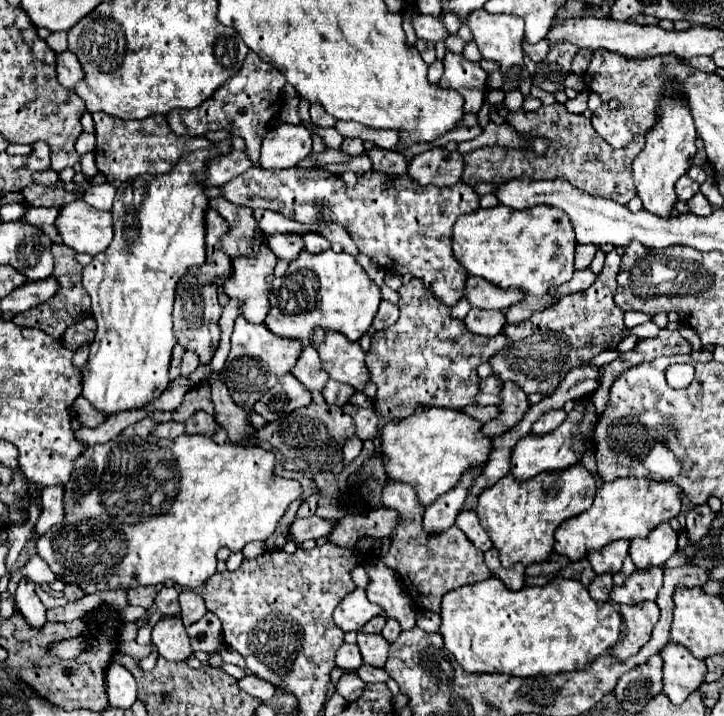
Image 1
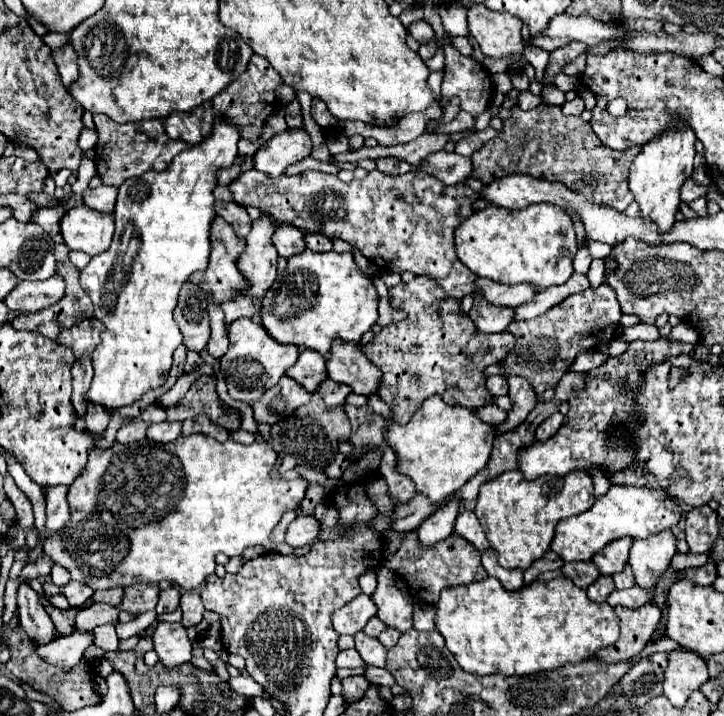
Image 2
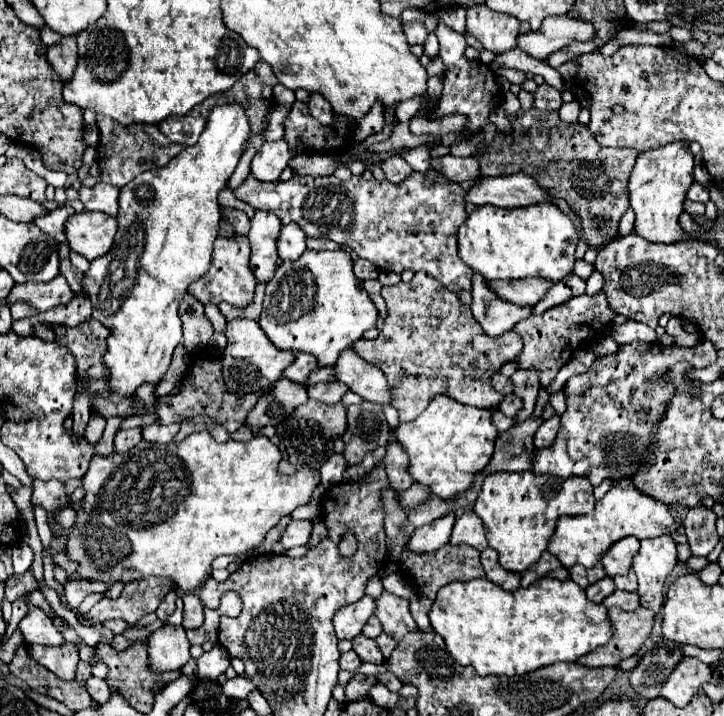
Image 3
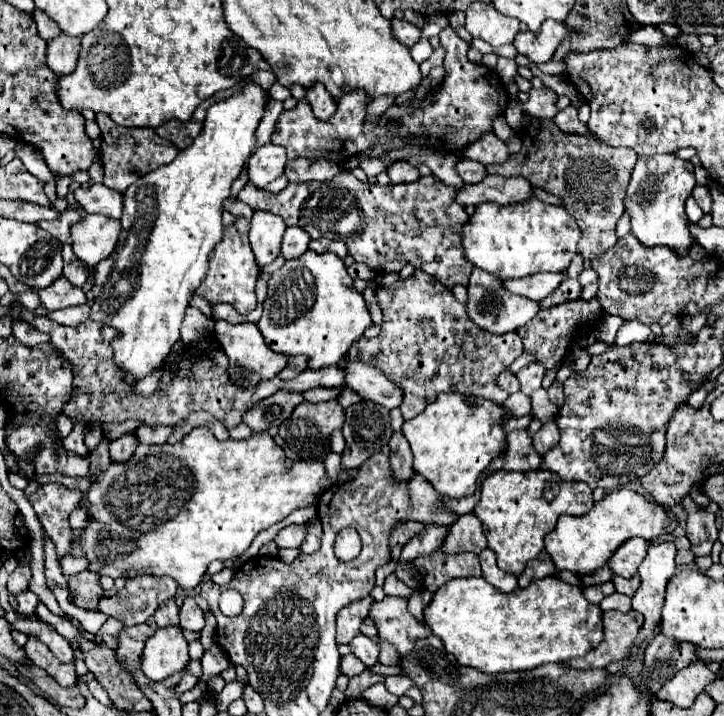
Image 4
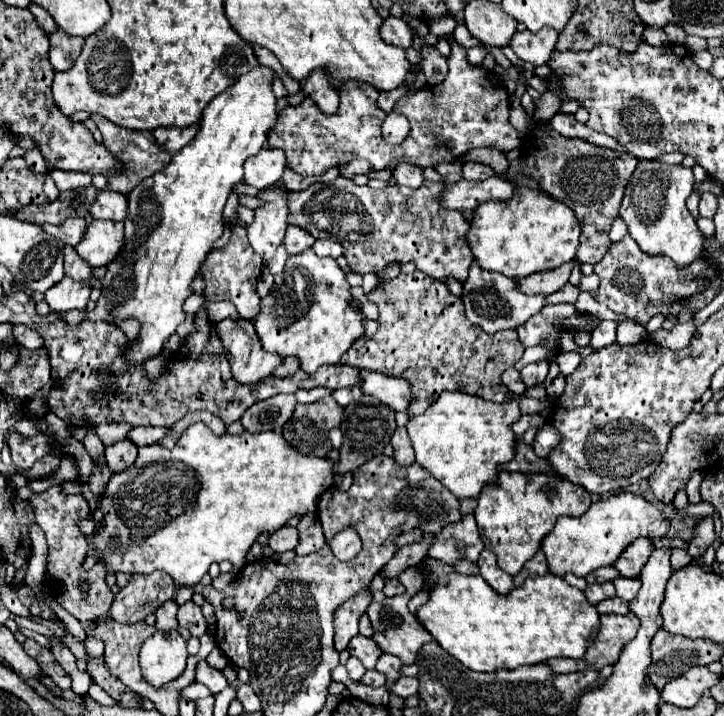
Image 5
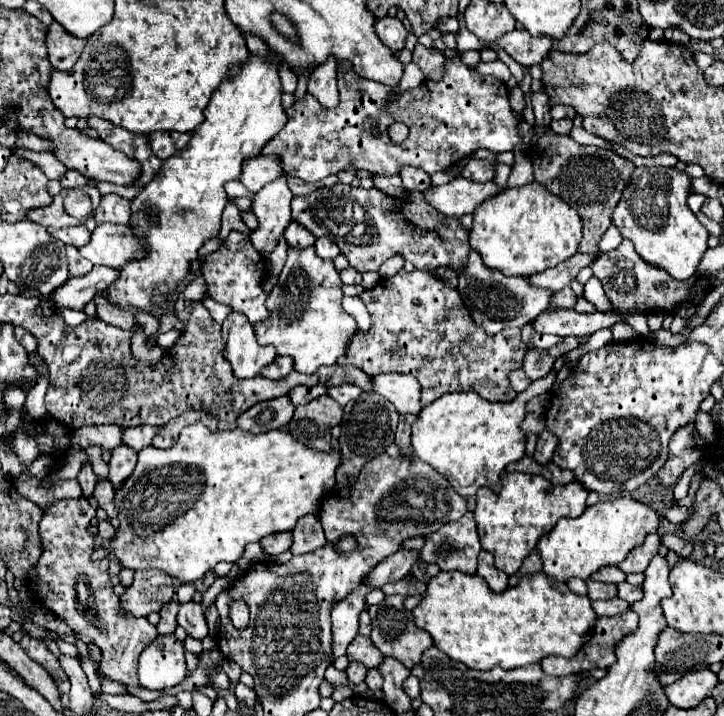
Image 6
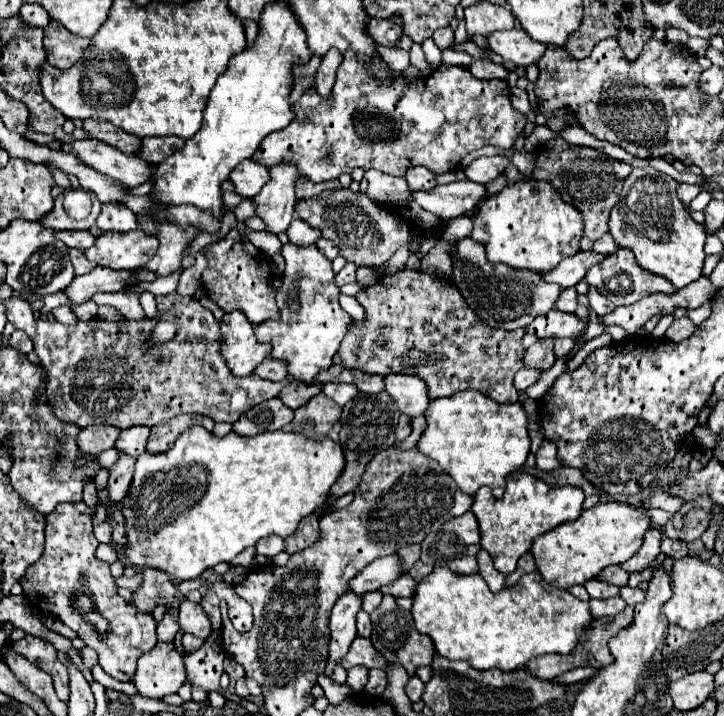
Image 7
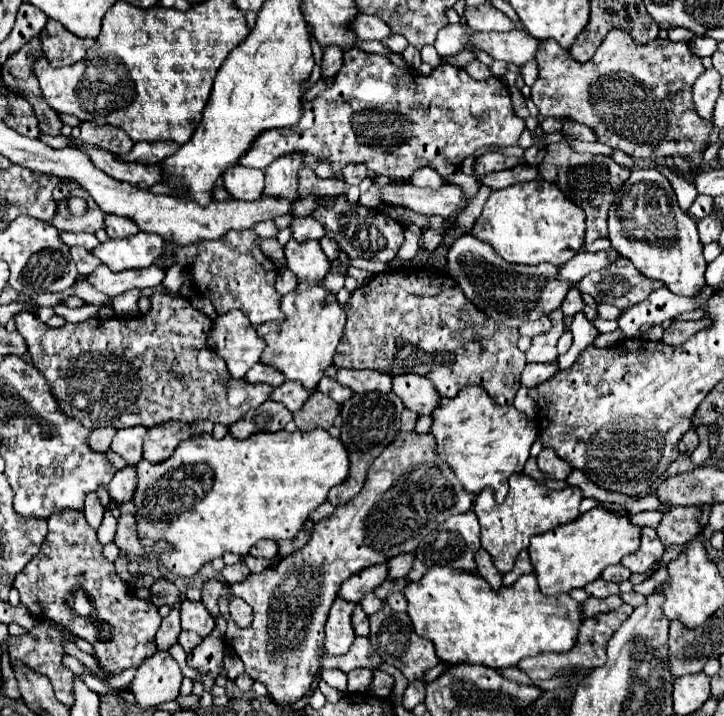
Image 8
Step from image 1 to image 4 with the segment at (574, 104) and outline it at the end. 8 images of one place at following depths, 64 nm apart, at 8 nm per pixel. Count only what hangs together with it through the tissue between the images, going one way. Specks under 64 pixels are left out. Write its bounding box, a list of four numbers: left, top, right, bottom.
[554,106,596,138]

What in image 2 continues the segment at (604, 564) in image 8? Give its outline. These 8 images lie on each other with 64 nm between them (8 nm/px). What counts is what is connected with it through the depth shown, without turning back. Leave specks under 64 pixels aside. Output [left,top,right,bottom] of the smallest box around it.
[552,484,680,562]

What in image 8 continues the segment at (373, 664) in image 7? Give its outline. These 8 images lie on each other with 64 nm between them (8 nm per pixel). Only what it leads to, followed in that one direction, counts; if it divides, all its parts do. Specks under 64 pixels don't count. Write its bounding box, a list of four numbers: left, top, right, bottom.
[322,638,382,674]

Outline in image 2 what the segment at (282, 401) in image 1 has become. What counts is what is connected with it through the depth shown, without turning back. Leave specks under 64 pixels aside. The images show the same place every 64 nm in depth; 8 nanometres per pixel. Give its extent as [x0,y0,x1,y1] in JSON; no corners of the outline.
[252,376,310,424]

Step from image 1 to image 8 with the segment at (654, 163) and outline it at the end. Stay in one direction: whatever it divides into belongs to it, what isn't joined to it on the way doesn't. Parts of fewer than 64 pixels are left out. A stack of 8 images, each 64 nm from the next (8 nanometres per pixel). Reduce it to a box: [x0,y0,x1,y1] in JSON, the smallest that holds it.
[608,170,706,296]

